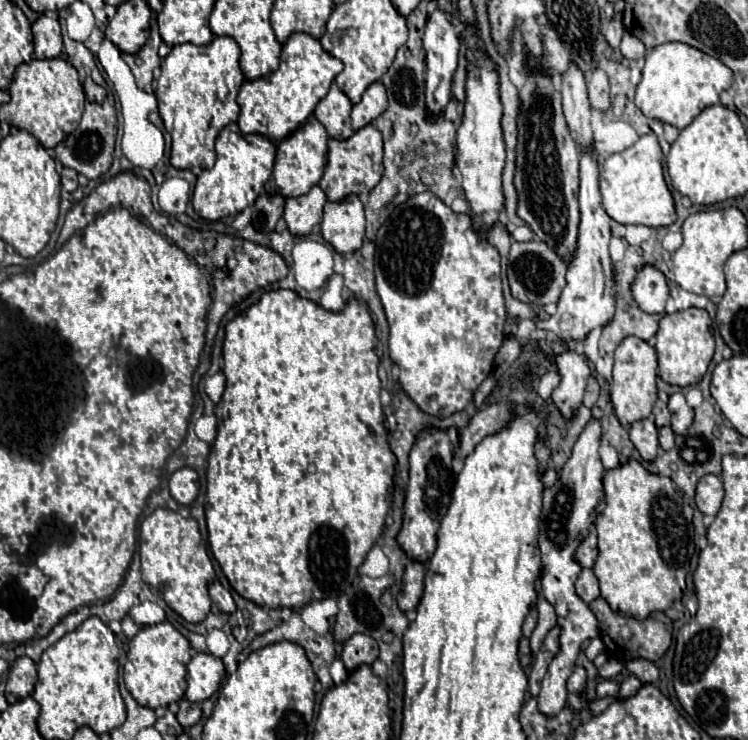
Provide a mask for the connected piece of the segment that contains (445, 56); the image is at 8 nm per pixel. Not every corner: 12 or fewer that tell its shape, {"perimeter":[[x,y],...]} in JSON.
{"perimeter":[[444,10],[430,14],[426,106],[438,114],[452,98],[460,40]]}

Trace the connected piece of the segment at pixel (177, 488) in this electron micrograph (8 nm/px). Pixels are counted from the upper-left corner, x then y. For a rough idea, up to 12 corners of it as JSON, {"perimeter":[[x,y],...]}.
{"perimeter":[[180,468],[170,476],[170,494],[178,504],[192,504],[198,474]]}

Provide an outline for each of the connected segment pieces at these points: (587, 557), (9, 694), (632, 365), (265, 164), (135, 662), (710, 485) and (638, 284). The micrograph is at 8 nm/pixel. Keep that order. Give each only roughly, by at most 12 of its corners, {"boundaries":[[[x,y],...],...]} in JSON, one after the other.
{"boundaries":[[[590,534],[576,550],[576,560],[592,568],[598,556],[596,536]],[[26,656],[12,664],[6,680],[10,704],[30,696],[38,680]],[[626,338],[616,348],[612,404],[624,428],[652,414],[656,350]],[[228,124],[192,206],[220,220],[254,206],[276,146]],[[170,622],[140,628],[124,682],[140,706],[180,702],[192,650]],[[706,474],[696,486],[696,506],[716,514],[724,498],[722,480]],[[642,266],[630,284],[642,312],[664,314],[668,284],[654,266]]]}

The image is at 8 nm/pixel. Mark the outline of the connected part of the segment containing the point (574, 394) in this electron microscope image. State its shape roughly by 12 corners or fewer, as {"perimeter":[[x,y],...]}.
{"perimeter":[[568,350],[554,356],[562,382],[552,400],[566,420],[582,406],[588,360]]}

